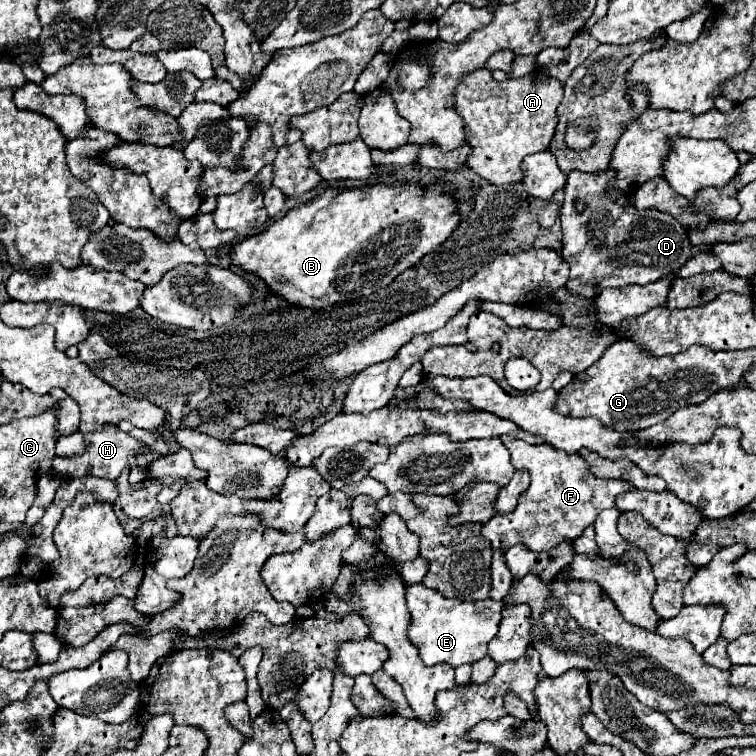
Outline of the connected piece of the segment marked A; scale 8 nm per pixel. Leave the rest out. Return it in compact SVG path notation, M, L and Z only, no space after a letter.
M486 68L472 70L454 90L456 112L464 118L466 142L470 146L468 166L492 184L516 184L524 178L520 168L524 156L546 150L556 130L556 108L562 100L562 84L534 70L516 80L498 82Z

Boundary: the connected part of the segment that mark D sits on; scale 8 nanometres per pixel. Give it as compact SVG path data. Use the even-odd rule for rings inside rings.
M612 168L596 174L572 170L564 186L560 220L564 234L562 256L570 264L570 282L566 282L566 288L586 298L596 298L602 288L648 284L662 276L678 274L684 260L694 252L688 230L676 218L658 210L636 210L630 192L610 190L614 176L616 170ZM576 202L584 202L582 212L576 210Z

